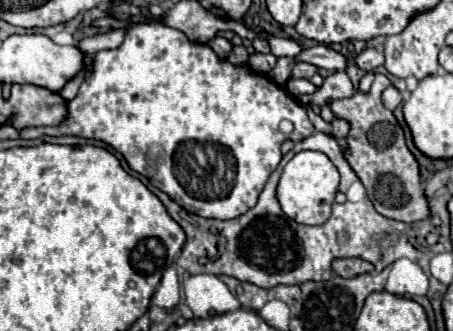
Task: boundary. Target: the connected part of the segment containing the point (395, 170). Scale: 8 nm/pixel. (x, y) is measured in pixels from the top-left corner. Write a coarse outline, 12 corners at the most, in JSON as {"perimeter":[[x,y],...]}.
{"perimeter":[[391,82],[335,100],[347,120],[343,158],[375,210],[429,216],[419,166],[381,104]]}

